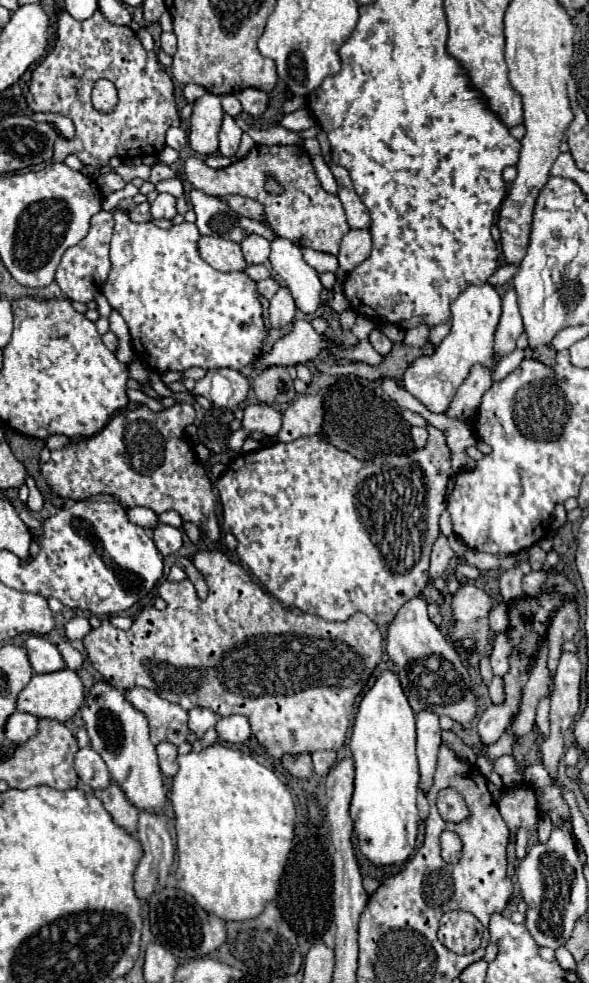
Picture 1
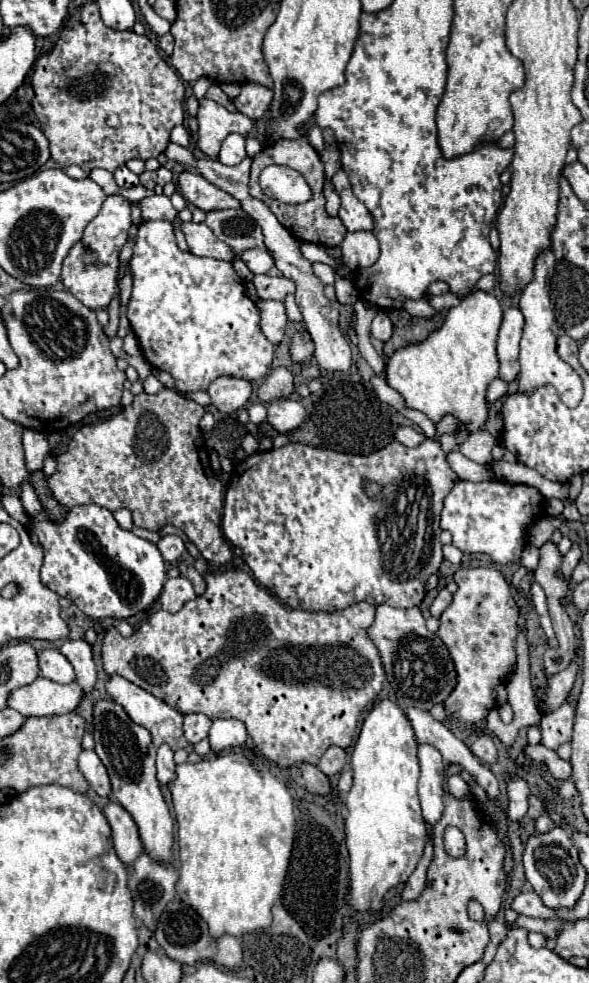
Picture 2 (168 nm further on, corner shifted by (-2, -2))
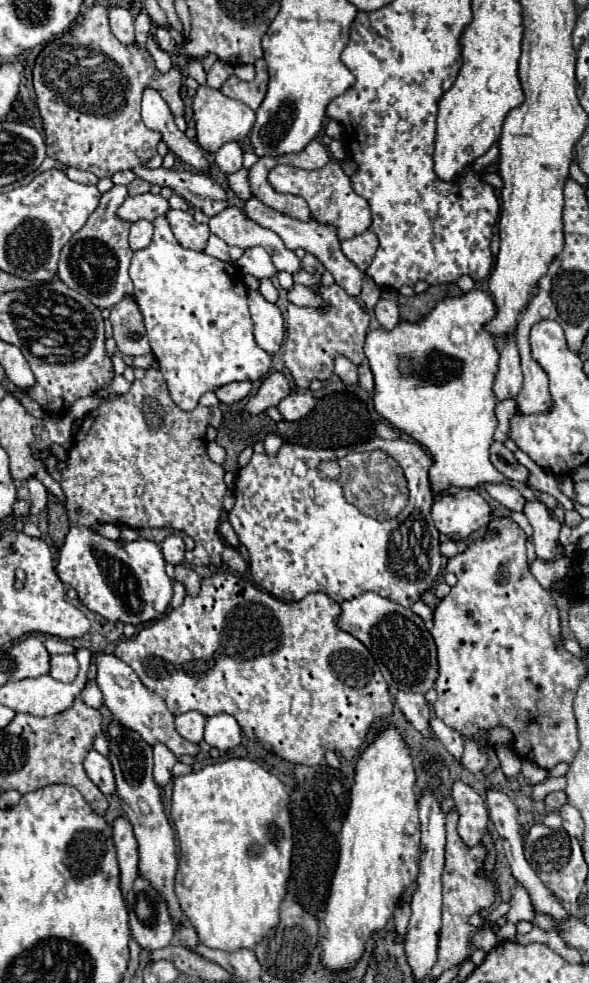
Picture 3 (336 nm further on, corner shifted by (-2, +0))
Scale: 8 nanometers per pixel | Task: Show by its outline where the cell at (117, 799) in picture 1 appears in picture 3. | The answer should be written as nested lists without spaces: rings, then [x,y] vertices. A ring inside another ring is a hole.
[[[118,816],[112,822],[112,840],[120,862],[120,888],[126,894],[138,876],[138,842],[126,816]]]

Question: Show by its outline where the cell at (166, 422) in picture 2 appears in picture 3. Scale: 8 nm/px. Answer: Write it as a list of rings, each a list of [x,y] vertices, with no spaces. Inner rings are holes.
[[[148,368],[146,370],[146,376],[142,380],[134,380],[132,382],[132,388],[128,394],[122,394],[118,400],[114,402],[104,402],[100,404],[96,410],[88,412],[80,430],[76,432],[76,440],[74,440],[74,446],[70,448],[68,452],[68,460],[66,460],[66,470],[62,472],[62,480],[60,480],[60,486],[64,490],[64,496],[66,496],[66,510],[68,510],[68,516],[70,516],[70,522],[72,524],[78,524],[78,526],[96,526],[96,524],[104,524],[104,522],[110,522],[110,524],[118,524],[118,526],[132,526],[132,528],[174,528],[174,530],[180,530],[180,532],[186,532],[196,548],[192,552],[186,554],[186,562],[190,566],[210,566],[210,564],[222,564],[226,562],[232,570],[244,574],[248,564],[244,562],[244,558],[238,554],[236,548],[228,546],[220,534],[218,534],[218,524],[220,524],[220,518],[222,518],[222,498],[226,494],[226,484],[224,484],[224,468],[220,464],[214,464],[208,454],[206,454],[206,426],[220,426],[220,420],[222,420],[222,412],[218,406],[196,406],[192,412],[184,412],[180,410],[174,400],[170,398],[168,394],[168,388],[166,388],[166,382],[160,374],[160,370],[154,370],[154,368]]]

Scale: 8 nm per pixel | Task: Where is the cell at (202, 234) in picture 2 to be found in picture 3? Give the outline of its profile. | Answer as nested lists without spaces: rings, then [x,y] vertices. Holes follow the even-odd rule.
[[[170,210],[166,214],[166,218],[172,226],[176,240],[184,248],[190,248],[190,250],[196,250],[196,252],[202,252],[206,248],[206,242],[208,242],[208,236],[210,236],[210,230],[208,230],[206,224],[198,224],[192,218],[192,214],[182,212],[182,210]]]

